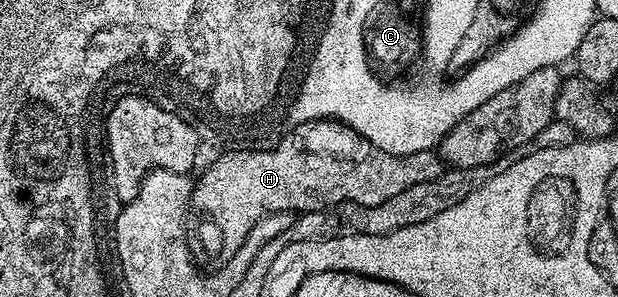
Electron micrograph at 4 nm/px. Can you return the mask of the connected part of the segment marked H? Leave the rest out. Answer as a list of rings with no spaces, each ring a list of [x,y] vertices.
[[[309,120],[307,124],[301,124],[298,128],[294,128],[287,133],[287,135],[283,137],[281,143],[276,147],[269,148],[263,152],[226,150],[221,154],[223,156],[220,157],[199,180],[196,180],[190,194],[190,202],[186,205],[186,244],[190,248],[190,259],[202,270],[217,270],[223,268],[236,254],[236,250],[240,250],[240,246],[248,238],[252,226],[256,226],[256,222],[260,222],[260,218],[264,218],[268,214],[272,214],[273,212],[322,214],[327,210],[333,209],[330,208],[333,204],[342,204],[345,200],[350,204],[359,204],[363,210],[369,210],[376,206],[380,206],[384,202],[388,202],[388,198],[392,198],[395,194],[400,194],[400,190],[408,190],[408,186],[420,186],[420,182],[432,182],[434,178],[440,178],[444,171],[444,161],[437,151],[431,150],[408,154],[407,156],[393,156],[384,150],[380,150],[376,146],[372,146],[372,142],[368,142],[368,138],[364,138],[356,130],[352,130],[346,124],[340,123],[339,120]]]

